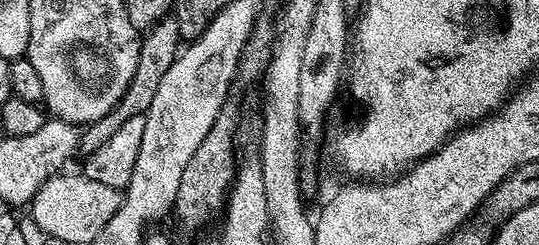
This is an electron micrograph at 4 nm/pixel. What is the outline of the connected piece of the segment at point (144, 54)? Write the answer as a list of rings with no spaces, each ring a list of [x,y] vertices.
[[[173,17],[160,19],[150,31],[144,32],[139,49],[139,65],[135,67],[135,77],[131,85],[127,85],[127,93],[123,93],[115,109],[105,114],[99,121],[88,124],[88,127],[82,130],[78,138],[78,152],[82,156],[92,157],[103,145],[111,141],[112,135],[116,134],[123,125],[123,121],[129,121],[131,117],[145,114],[147,109],[151,109],[151,100],[155,97],[163,76],[167,74],[167,69],[171,69],[182,47],[183,40],[179,25]]]

